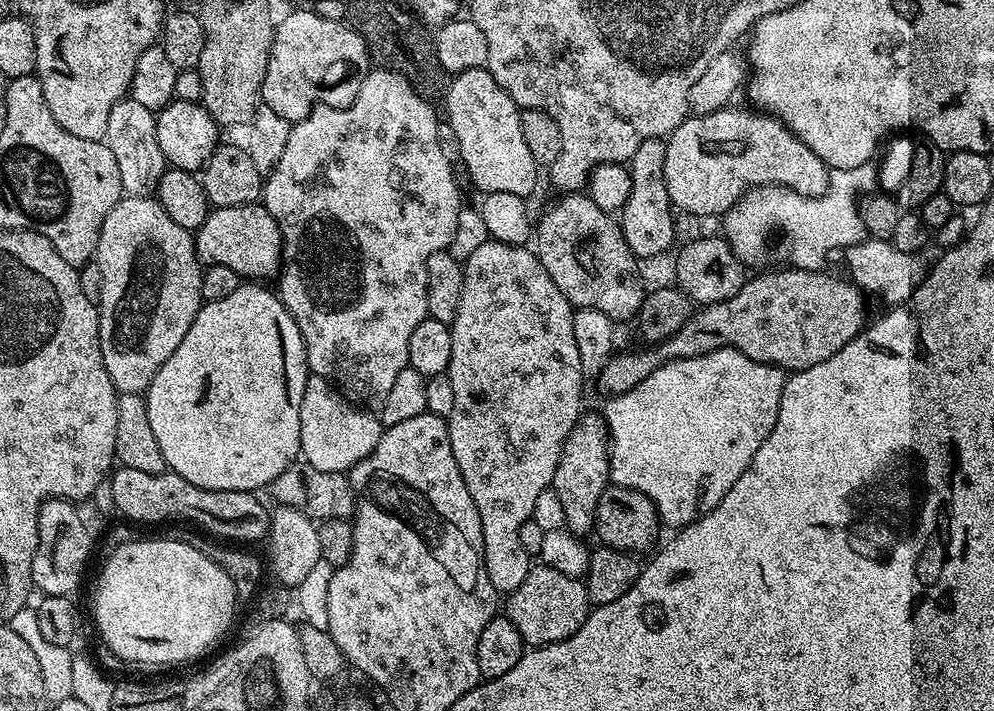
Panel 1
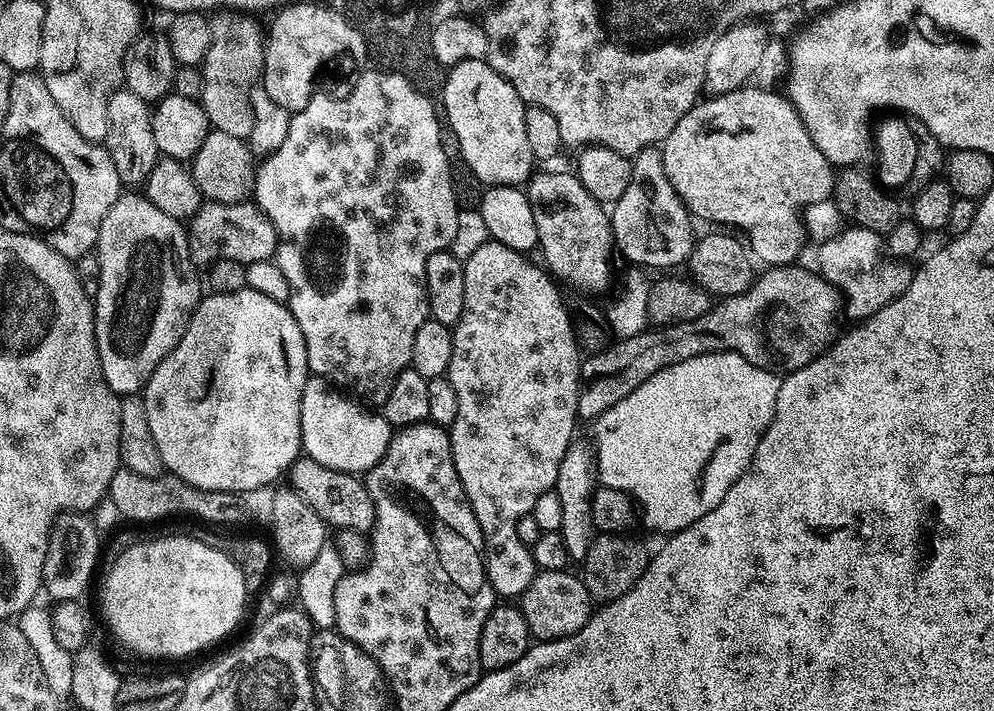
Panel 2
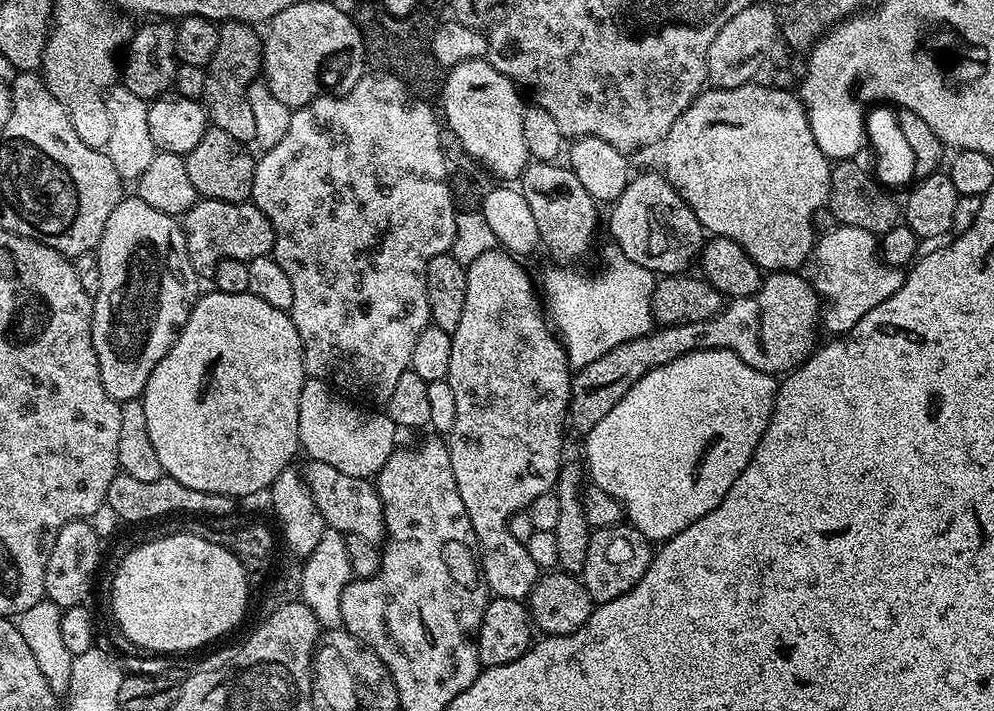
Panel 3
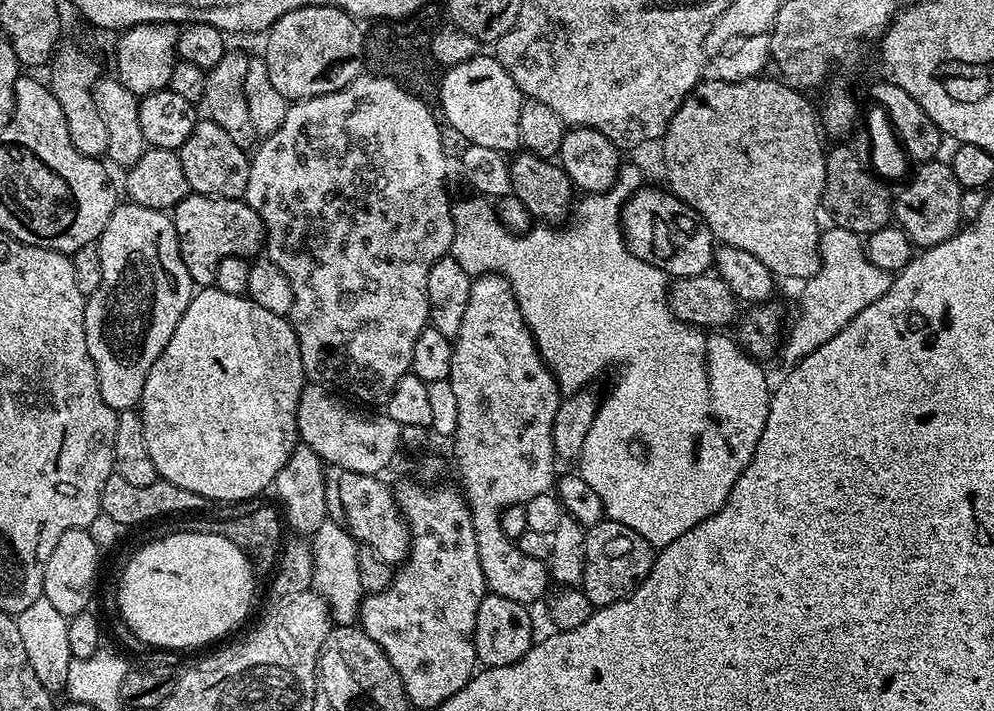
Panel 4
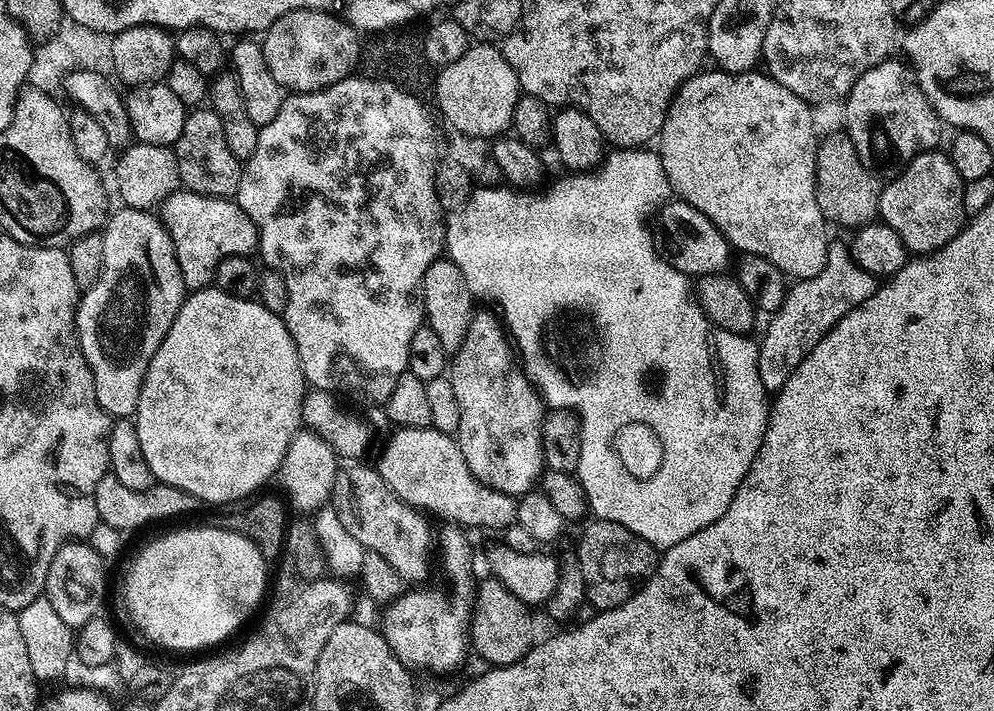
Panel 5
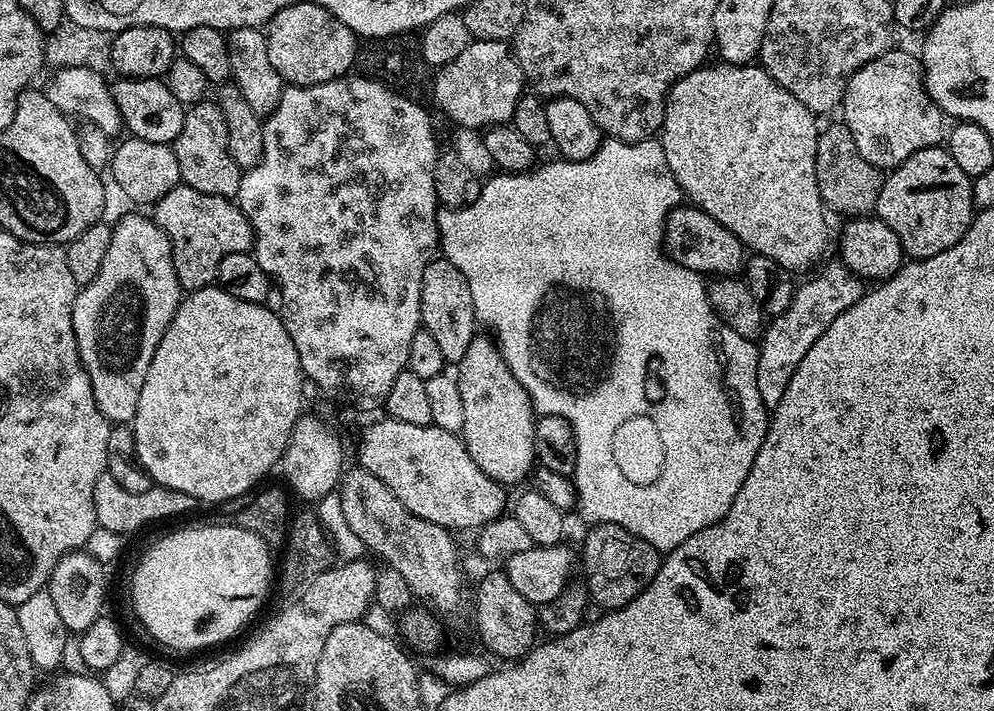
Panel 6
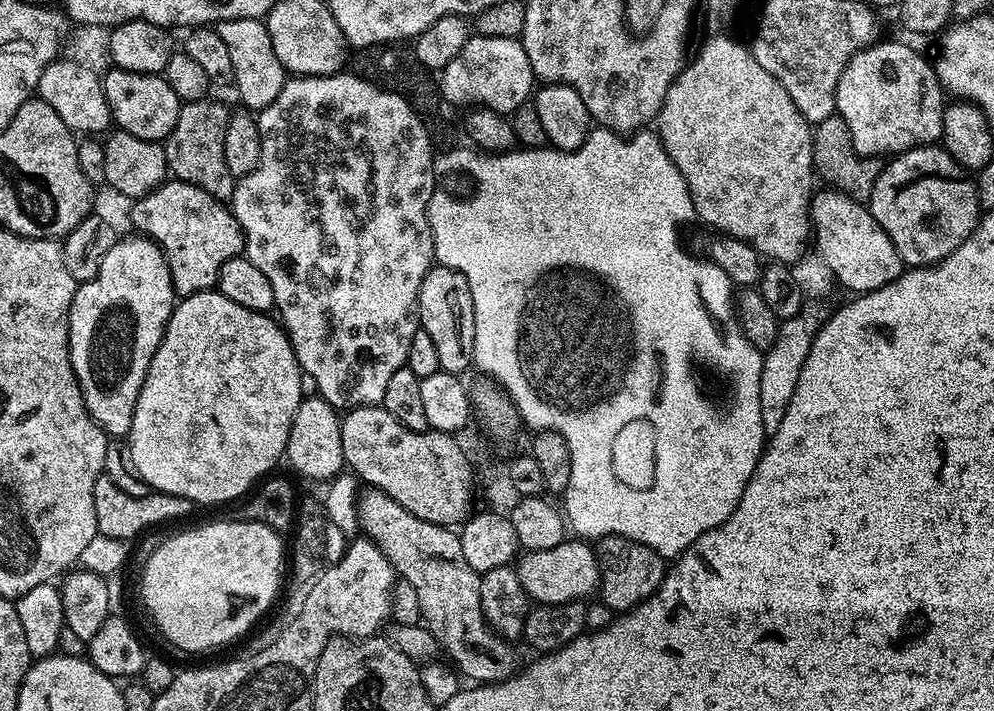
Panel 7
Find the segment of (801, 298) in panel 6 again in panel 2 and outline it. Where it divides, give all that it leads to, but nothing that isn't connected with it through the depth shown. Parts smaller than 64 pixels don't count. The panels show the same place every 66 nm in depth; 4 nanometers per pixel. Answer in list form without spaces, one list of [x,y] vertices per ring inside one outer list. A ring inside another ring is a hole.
[[[855,226],[847,228],[817,247],[819,250],[816,266],[823,279],[830,281],[842,295],[847,319],[849,316],[852,322],[859,322],[868,319],[879,308],[894,302],[894,298],[905,293],[913,280],[914,270],[907,261],[898,260],[883,251],[883,237],[876,232]]]

